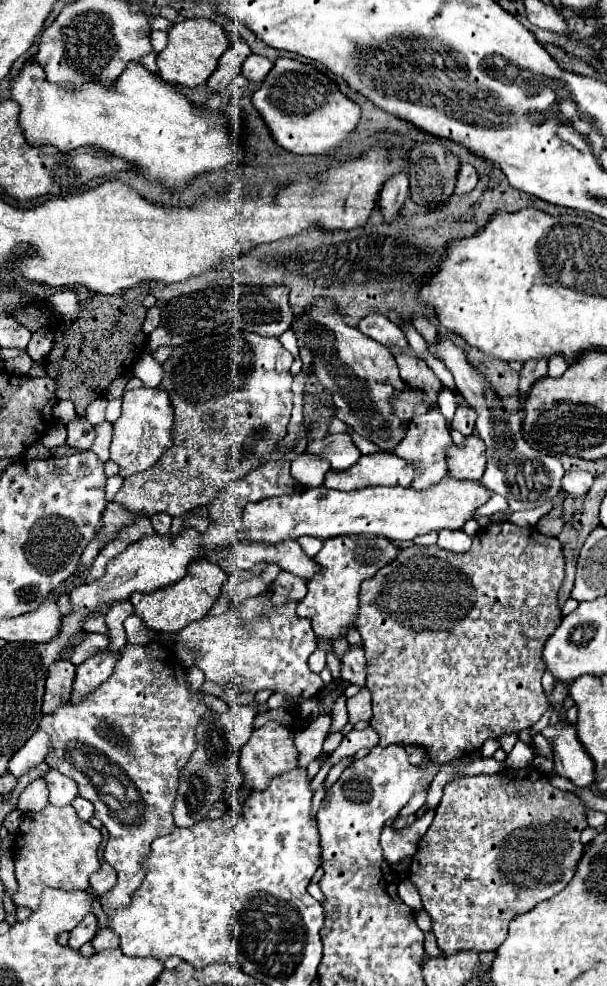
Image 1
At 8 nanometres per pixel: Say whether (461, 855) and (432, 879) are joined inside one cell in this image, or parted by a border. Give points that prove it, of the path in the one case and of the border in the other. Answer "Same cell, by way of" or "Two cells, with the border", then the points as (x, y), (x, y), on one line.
Same cell, by way of (441, 862), (435, 876)

